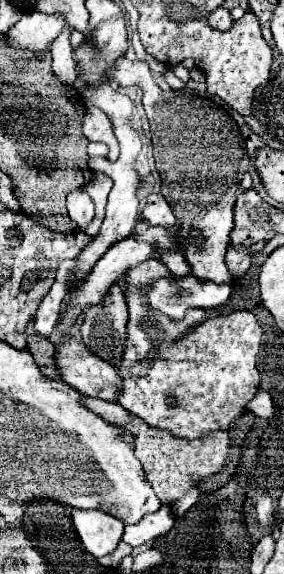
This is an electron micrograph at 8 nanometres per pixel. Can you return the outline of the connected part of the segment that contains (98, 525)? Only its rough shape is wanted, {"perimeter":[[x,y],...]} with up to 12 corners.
{"perimeter":[[73,508],[85,550],[111,554],[123,522],[99,508]]}

